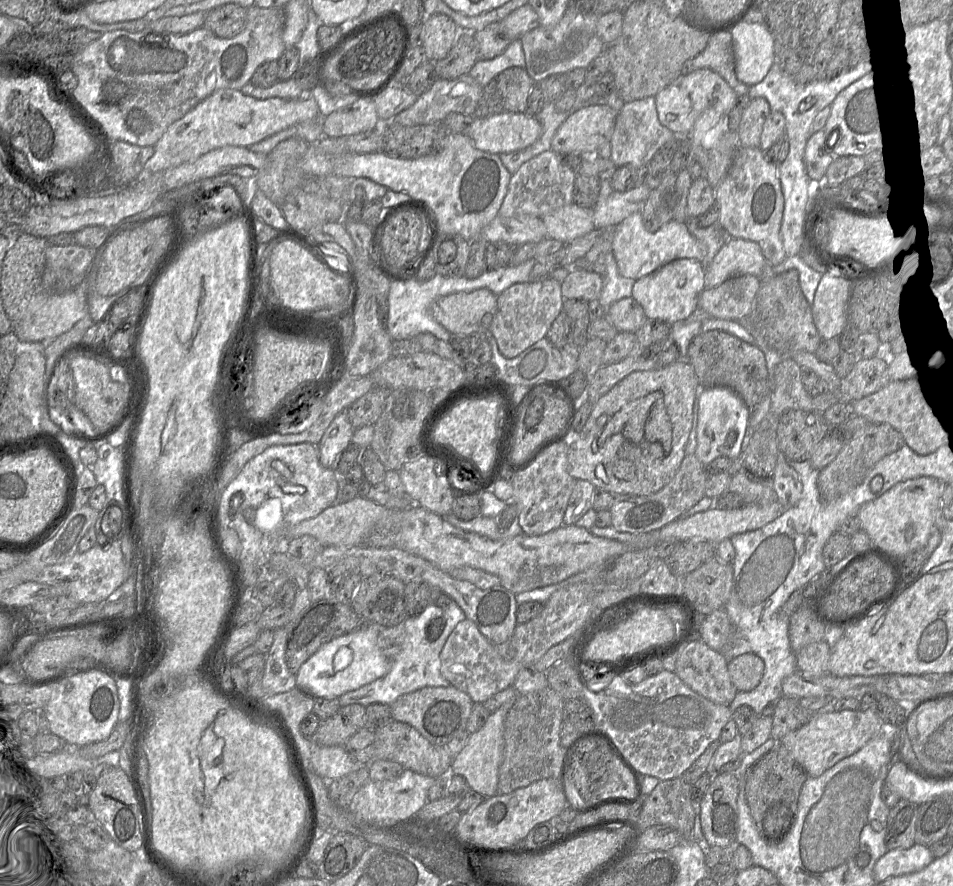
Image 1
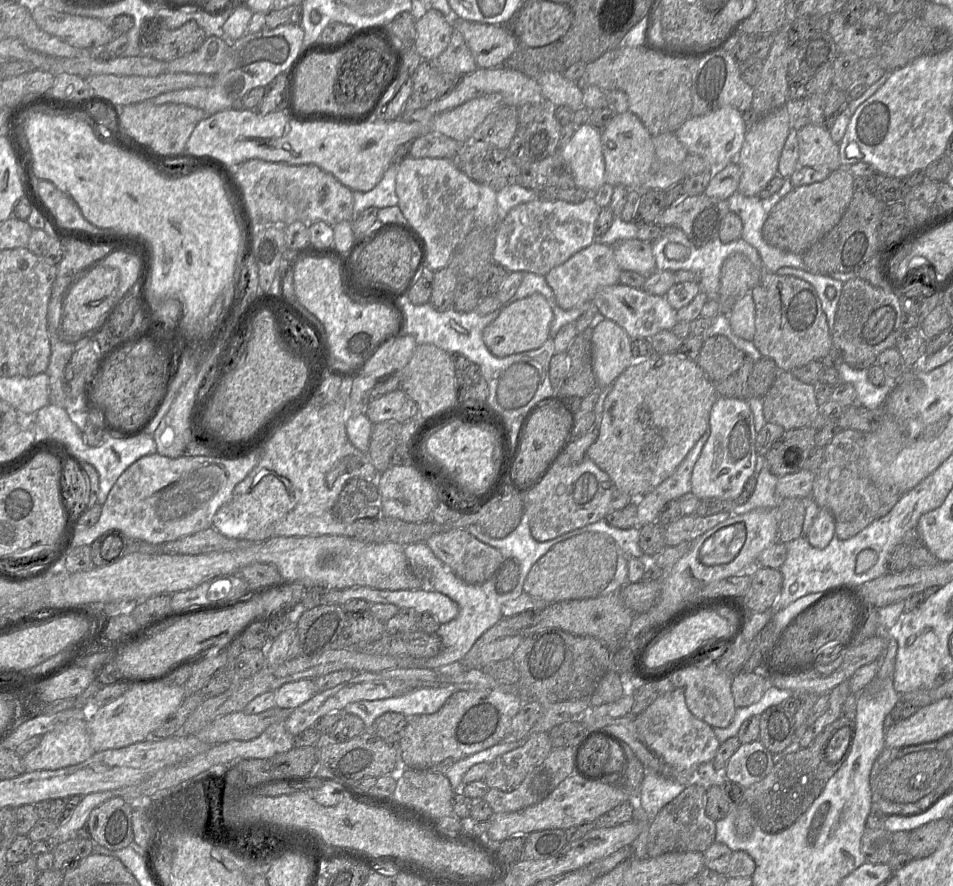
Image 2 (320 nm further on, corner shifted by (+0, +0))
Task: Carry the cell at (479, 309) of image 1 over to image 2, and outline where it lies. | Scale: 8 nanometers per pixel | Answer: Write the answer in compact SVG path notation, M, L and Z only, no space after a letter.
M538 293L512 303L505 303L497 317L484 328L483 341L497 357L506 357L540 348L550 336L553 311L547 299Z

